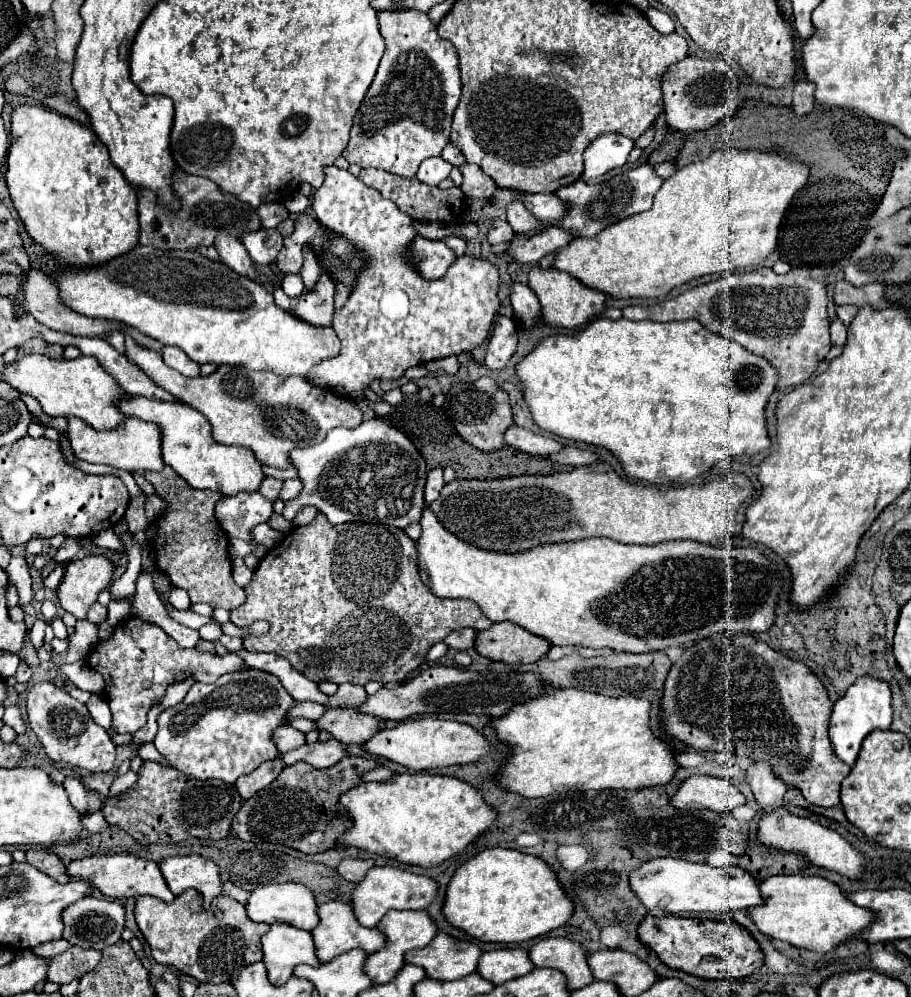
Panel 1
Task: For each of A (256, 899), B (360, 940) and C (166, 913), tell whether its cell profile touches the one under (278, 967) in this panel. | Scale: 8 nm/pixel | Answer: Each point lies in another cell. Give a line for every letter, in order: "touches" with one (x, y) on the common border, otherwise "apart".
A: touches (292, 926)
B: touches (315, 947)
C: touches (260, 943)

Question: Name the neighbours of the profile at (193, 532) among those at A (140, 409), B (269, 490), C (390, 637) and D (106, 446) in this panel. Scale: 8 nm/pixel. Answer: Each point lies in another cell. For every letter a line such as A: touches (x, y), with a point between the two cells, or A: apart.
A: touches (190, 484)
B: apart
C: touches (243, 602)
D: touches (155, 471)

